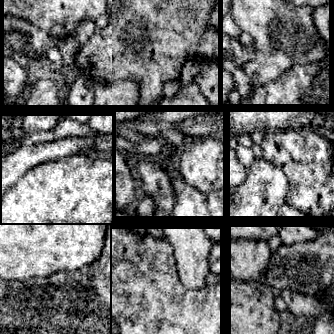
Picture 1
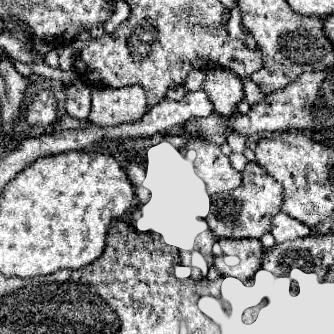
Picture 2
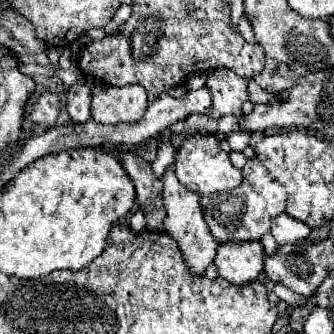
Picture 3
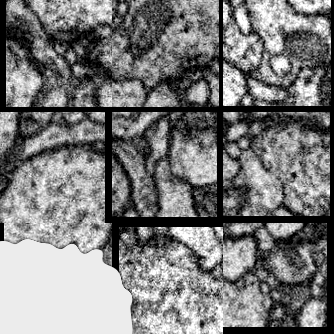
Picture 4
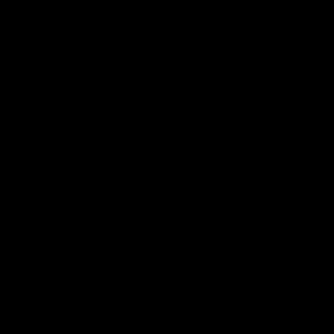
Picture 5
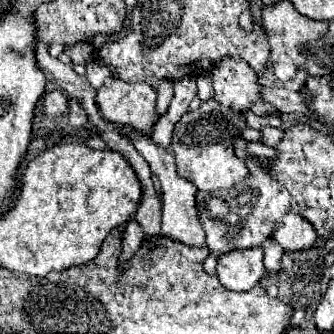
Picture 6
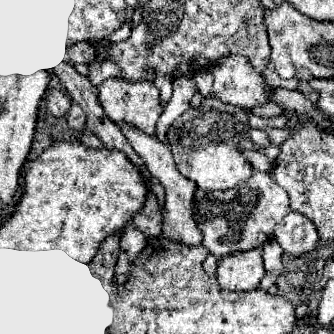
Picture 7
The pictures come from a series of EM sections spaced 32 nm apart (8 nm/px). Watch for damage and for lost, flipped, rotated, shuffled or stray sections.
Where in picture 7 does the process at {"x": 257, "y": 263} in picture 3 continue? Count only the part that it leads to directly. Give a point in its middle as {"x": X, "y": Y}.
{"x": 243, "y": 272}

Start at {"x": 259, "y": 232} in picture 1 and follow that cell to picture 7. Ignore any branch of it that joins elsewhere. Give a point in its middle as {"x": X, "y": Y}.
{"x": 263, "y": 204}

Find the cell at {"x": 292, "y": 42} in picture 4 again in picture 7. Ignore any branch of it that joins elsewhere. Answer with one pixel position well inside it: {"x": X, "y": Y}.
{"x": 320, "y": 51}

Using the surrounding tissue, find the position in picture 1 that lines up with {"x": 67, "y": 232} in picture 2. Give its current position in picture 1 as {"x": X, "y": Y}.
{"x": 65, "y": 234}

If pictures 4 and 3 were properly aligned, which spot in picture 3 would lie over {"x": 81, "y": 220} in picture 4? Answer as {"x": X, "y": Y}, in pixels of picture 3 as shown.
{"x": 88, "y": 220}

